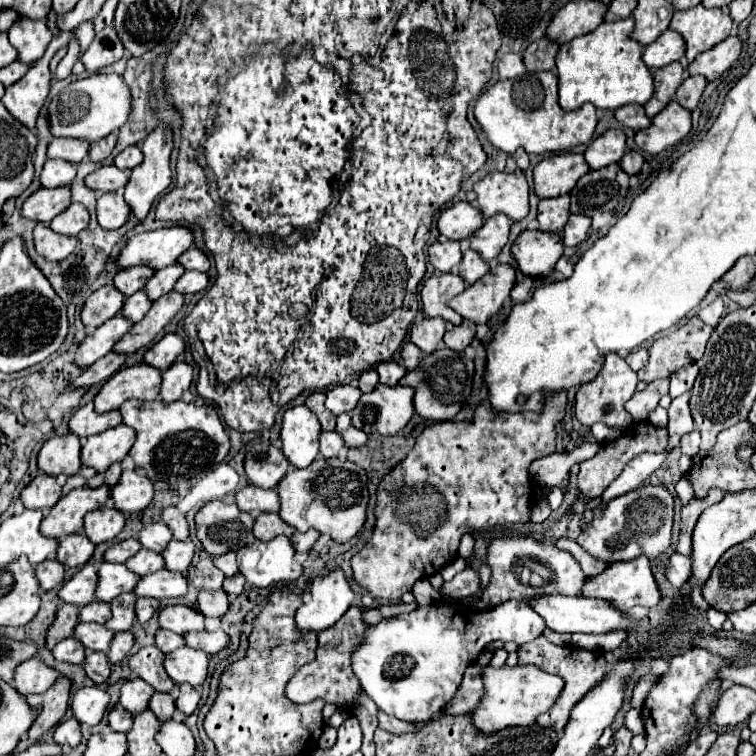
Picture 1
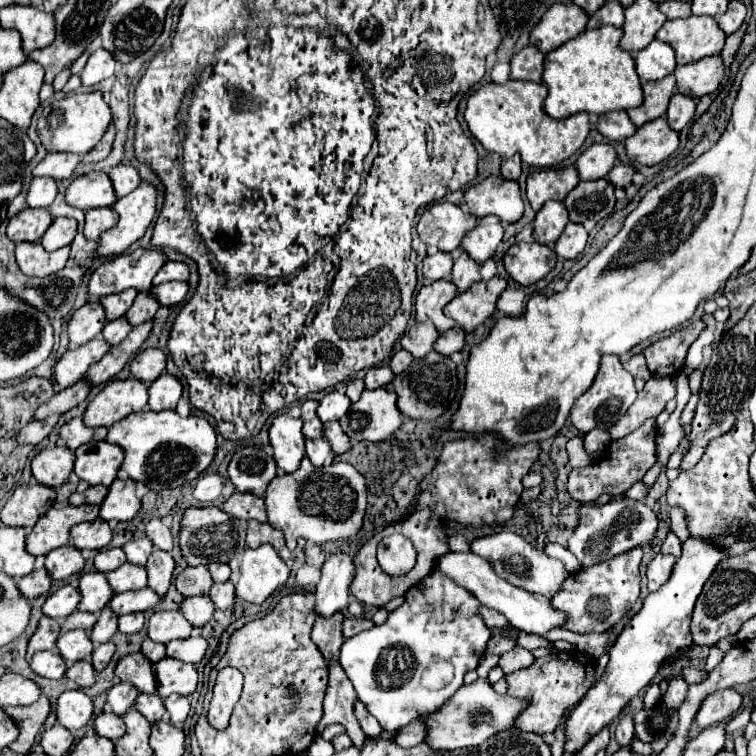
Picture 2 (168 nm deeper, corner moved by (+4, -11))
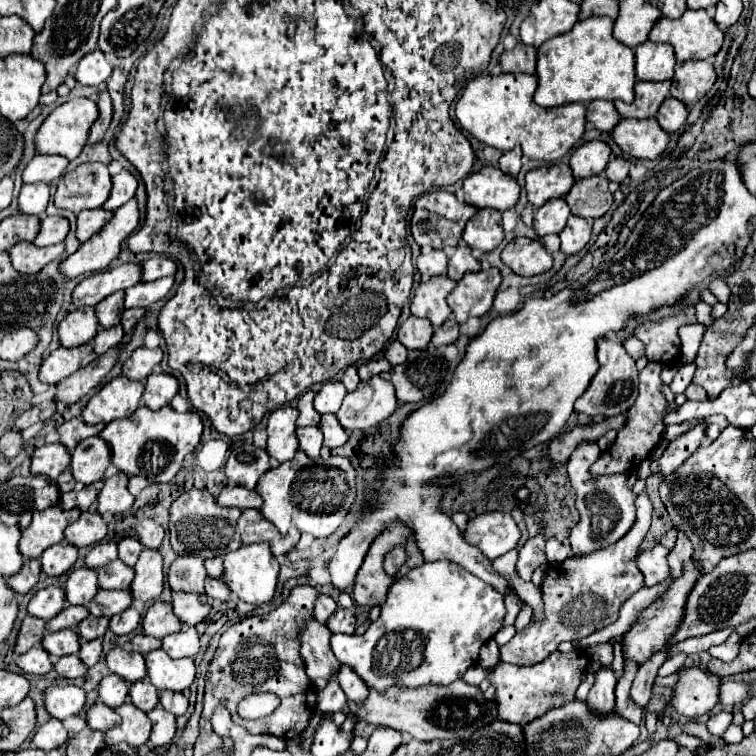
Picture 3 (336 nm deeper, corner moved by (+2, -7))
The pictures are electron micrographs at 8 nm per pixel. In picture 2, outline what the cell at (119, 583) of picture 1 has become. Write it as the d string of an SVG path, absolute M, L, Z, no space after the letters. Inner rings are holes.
M86 572L80 578L78 590L82 594L82 604L78 606L78 610L84 610L84 612L98 614L114 598L114 590L110 588L106 574L102 572Z

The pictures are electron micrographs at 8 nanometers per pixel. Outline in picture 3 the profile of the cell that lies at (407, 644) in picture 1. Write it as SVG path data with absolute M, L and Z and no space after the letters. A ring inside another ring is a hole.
M436 560L412 568L404 578L394 580L388 588L386 602L380 606L378 620L372 622L362 636L332 634L330 648L342 664L352 666L370 688L380 688L380 692L392 686L394 680L404 686L450 684L452 680L462 678L470 666L478 664L478 650L504 626L504 614L504 596L494 586L454 562Z

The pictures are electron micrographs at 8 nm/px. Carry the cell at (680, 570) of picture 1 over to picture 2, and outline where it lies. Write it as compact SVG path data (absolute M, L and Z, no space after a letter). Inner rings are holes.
M658 554L650 564L648 564L648 588L650 592L656 592L660 586L666 584L666 580L672 576L672 568L674 568L676 558L674 556L664 556Z

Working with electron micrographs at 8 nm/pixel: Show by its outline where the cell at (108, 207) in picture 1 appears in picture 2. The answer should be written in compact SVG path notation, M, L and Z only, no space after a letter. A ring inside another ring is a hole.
M94 208L86 212L84 236L88 240L98 240L106 230L118 222L118 214L112 208Z

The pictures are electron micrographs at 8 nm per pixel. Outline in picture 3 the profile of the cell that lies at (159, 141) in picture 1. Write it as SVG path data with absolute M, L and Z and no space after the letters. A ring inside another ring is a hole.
M132 198L132 200L128 200L124 206L120 206L120 208L114 212L112 220L110 220L100 232L96 232L90 240L86 240L84 244L80 244L80 248L78 248L74 254L70 254L66 260L62 260L62 262L58 264L60 274L62 274L64 278L76 278L76 276L80 276L80 274L94 274L94 272L106 270L106 268L112 264L112 260L118 258L122 242L136 230L136 226L138 226L138 216L140 216L140 214L138 214L138 204L136 204L136 200Z

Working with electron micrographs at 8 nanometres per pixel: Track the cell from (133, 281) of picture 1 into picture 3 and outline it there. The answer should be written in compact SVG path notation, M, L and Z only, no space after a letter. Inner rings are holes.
M116 292L112 296L106 296L100 304L94 306L98 324L102 328L112 328L112 326L118 326L120 324L120 316L124 312L122 302L124 302L124 292Z

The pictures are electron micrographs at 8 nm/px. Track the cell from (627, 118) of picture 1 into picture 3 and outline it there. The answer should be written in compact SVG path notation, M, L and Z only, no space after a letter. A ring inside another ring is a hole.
M592 100L586 106L586 120L592 122L600 132L610 132L614 124L618 124L620 114L614 108L614 102L608 100Z

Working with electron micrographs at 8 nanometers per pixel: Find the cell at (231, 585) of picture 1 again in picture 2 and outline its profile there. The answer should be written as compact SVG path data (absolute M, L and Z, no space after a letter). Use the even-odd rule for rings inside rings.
M230 582L214 584L214 586L212 586L212 590L210 590L210 598L212 598L214 606L216 606L216 608L220 608L220 610L232 608L232 606L234 606L234 600L236 600L234 586L232 586Z

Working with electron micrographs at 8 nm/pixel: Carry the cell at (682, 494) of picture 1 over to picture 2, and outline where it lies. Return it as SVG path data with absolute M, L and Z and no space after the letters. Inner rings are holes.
M674 506L674 508L670 510L670 530L672 530L682 542L690 536L688 526L686 526L686 512L684 512L682 508L678 508L678 506Z

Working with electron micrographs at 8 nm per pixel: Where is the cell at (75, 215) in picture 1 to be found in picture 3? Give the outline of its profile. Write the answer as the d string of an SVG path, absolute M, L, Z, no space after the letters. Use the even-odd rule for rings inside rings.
M46 216L44 220L40 218L40 232L34 240L36 246L50 246L50 244L58 244L66 238L70 230L70 224L64 216Z

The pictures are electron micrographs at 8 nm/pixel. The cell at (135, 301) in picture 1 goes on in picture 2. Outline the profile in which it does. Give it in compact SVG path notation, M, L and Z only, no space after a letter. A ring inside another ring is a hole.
M122 316L122 318L118 318L118 320L108 322L108 324L104 326L102 334L104 334L104 338L106 338L112 346L116 346L116 344L120 344L120 342L130 334L130 330L132 330L132 324L126 320L126 316Z

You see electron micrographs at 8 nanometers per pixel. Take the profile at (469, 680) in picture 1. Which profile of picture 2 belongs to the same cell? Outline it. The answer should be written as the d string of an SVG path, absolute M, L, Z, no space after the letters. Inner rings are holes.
M416 720L414 724L408 724L406 728L402 728L396 736L396 744L400 746L412 746L412 744L420 744L426 740L426 730L428 726L422 720Z

